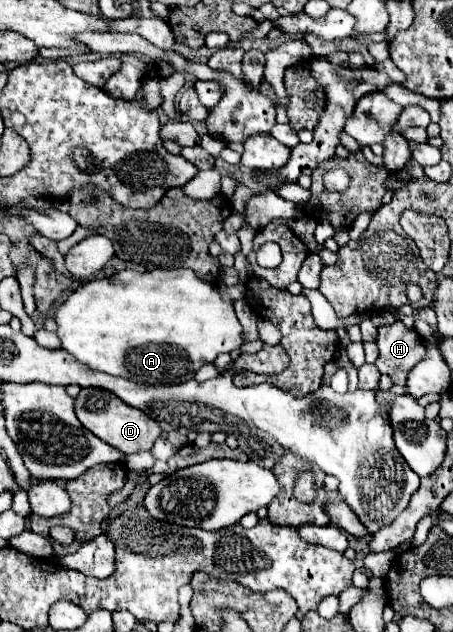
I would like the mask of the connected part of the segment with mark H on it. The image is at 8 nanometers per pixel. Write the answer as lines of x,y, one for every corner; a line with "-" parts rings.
401,322
381,326
377,346
379,360
375,362
375,366
381,374
387,374
393,384
403,384
409,370
425,356
421,336
415,330
405,328

